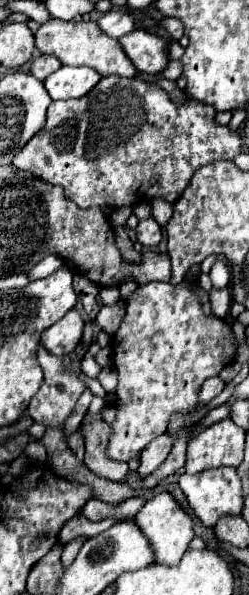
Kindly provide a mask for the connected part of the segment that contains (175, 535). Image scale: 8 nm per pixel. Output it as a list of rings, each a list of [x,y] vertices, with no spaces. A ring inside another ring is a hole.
[[[159,493],[147,499],[143,509],[137,513],[135,521],[141,527],[141,531],[147,535],[147,539],[151,541],[157,563],[163,563],[163,565],[177,565],[181,557],[185,555],[185,551],[189,549],[191,539],[195,537],[191,515],[185,509],[181,509],[181,505],[175,501],[171,493]]]

